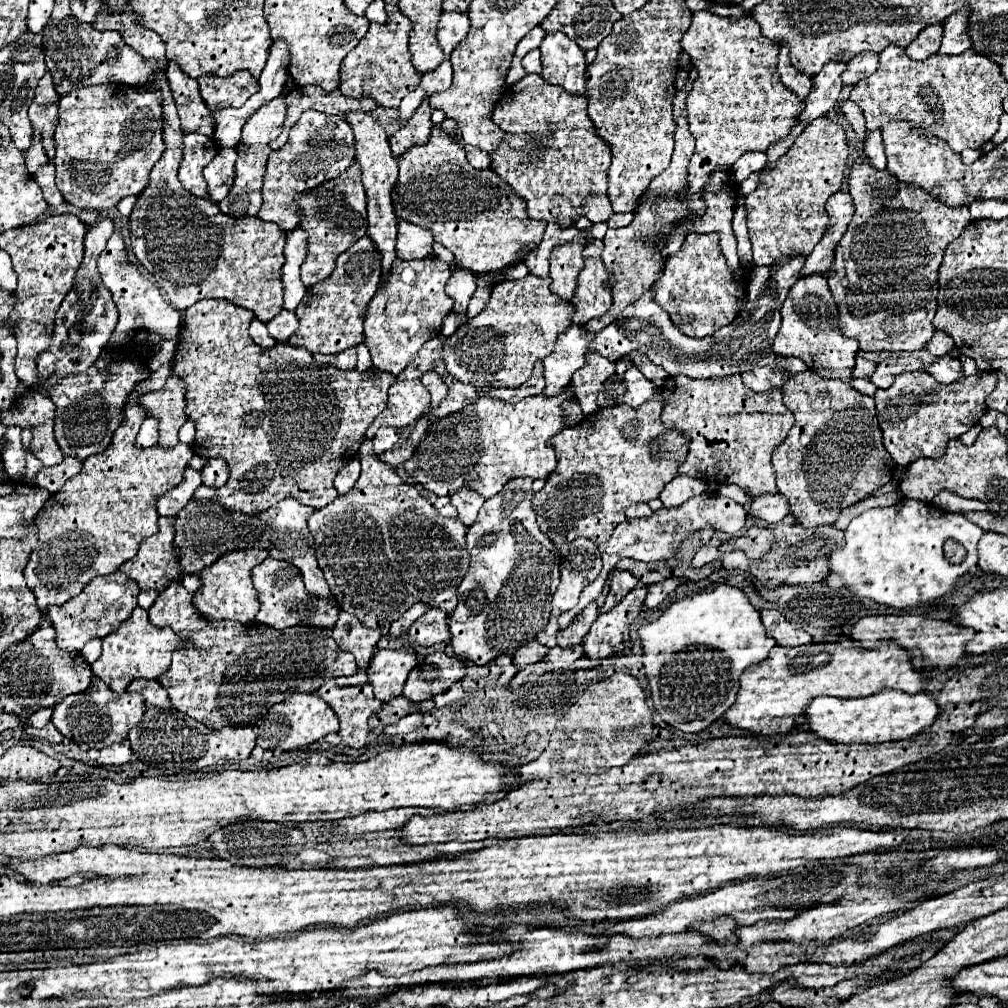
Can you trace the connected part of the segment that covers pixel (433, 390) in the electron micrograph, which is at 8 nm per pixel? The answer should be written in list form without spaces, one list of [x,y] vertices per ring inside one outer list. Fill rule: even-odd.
[[[425,372],[421,376],[421,382],[431,394],[431,408],[437,408],[439,402],[447,398],[447,386],[445,386],[443,378],[439,374],[435,374],[435,372]]]

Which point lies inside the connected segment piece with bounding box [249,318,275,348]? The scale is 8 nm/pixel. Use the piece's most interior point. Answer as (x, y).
(258, 330)

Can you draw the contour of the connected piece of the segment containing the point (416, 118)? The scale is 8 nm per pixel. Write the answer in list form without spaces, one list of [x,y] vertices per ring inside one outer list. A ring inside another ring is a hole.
[[[423,100],[421,106],[415,110],[415,114],[405,122],[405,126],[389,138],[393,156],[401,156],[411,146],[425,144],[429,140],[429,130],[433,126],[429,118],[431,118],[431,108],[429,102]]]

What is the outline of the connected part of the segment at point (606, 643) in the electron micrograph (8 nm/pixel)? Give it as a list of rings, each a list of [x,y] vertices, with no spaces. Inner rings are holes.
[[[633,588],[613,610],[599,614],[583,642],[587,658],[601,660],[625,650],[625,630],[641,614],[645,596],[647,588]]]

